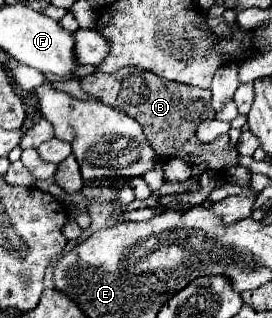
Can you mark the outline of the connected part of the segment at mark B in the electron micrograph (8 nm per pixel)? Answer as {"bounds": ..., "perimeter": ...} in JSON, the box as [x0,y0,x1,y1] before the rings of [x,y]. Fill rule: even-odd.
{"bounds":[81,71,237,171],"perimeter":[[[143,71],[143,75],[105,75],[105,73],[93,73],[81,79],[83,91],[93,95],[95,99],[101,99],[103,103],[117,107],[119,111],[127,113],[129,117],[137,119],[143,125],[143,133],[153,147],[155,155],[161,161],[169,161],[171,157],[179,157],[189,165],[199,165],[203,161],[209,163],[211,171],[223,171],[237,165],[237,149],[231,149],[229,137],[221,135],[213,139],[211,143],[201,143],[197,139],[197,125],[203,119],[213,119],[215,109],[211,107],[211,91],[201,87],[191,87],[175,81],[161,79],[149,71]]]}

